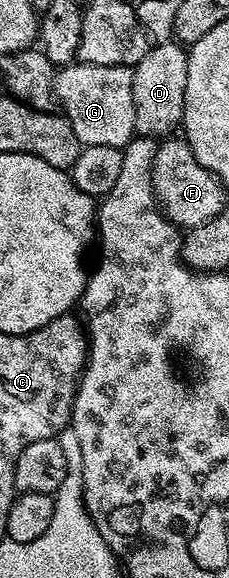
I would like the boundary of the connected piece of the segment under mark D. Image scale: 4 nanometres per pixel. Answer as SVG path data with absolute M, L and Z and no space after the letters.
M171 40L152 48L152 52L148 52L148 56L144 56L144 60L133 67L132 92L136 104L136 131L139 135L166 136L179 129L184 112L184 88L188 84L186 56L187 51L177 41Z

